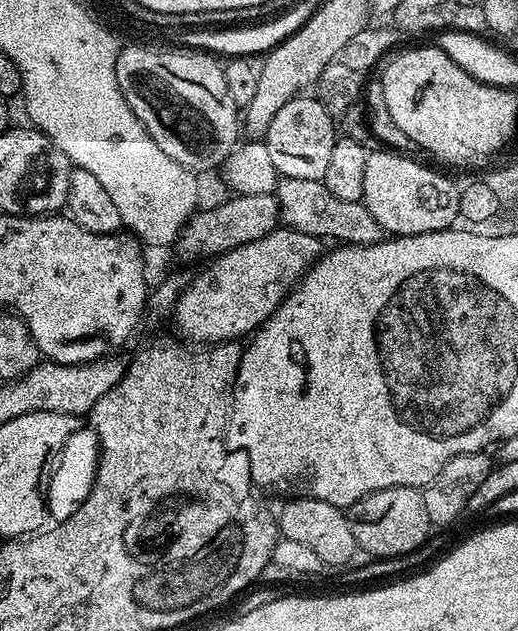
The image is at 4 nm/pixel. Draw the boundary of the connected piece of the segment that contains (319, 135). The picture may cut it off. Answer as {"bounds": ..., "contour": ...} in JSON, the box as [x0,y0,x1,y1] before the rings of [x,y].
{"bounds":[263,96,339,180],"contour":[[[298,96],[287,100],[279,112],[275,112],[275,120],[267,128],[263,139],[267,152],[271,152],[271,160],[275,163],[281,178],[294,180],[321,180],[327,172],[327,164],[331,161],[331,148],[335,148],[339,137],[335,119],[328,114],[327,108],[316,96]]]}

